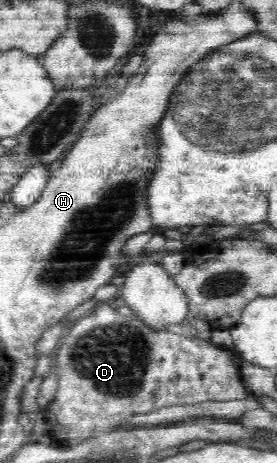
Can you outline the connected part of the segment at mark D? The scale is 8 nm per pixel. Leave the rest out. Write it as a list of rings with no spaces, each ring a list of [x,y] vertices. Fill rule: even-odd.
[[[100,305],[92,315],[75,322],[76,325],[70,327],[62,345],[59,345],[58,353],[53,354],[56,359],[54,375],[58,375],[60,383],[54,401],[46,406],[44,414],[47,434],[53,440],[95,438],[116,429],[120,422],[136,414],[147,414],[163,407],[240,400],[251,395],[240,375],[243,360],[232,350],[198,337],[156,331],[142,322],[140,329],[136,325],[132,327],[130,318],[116,315],[110,305]]]

